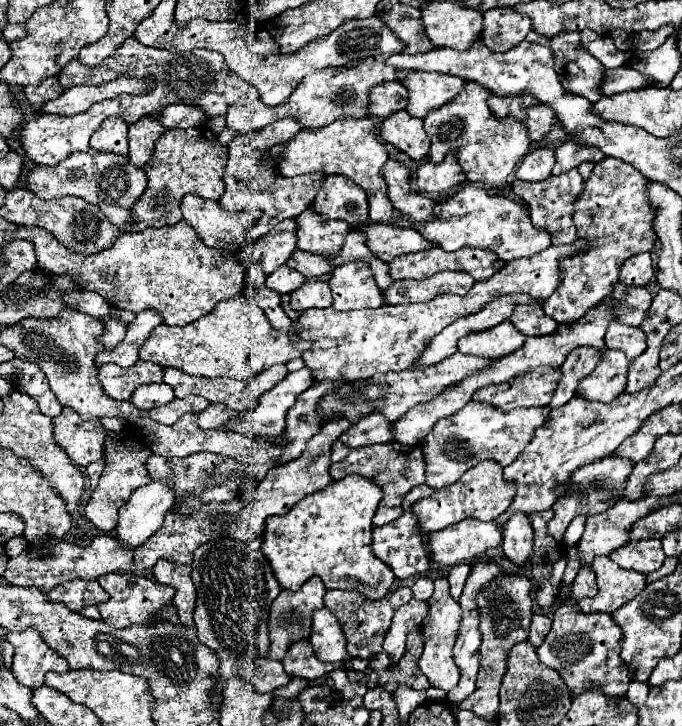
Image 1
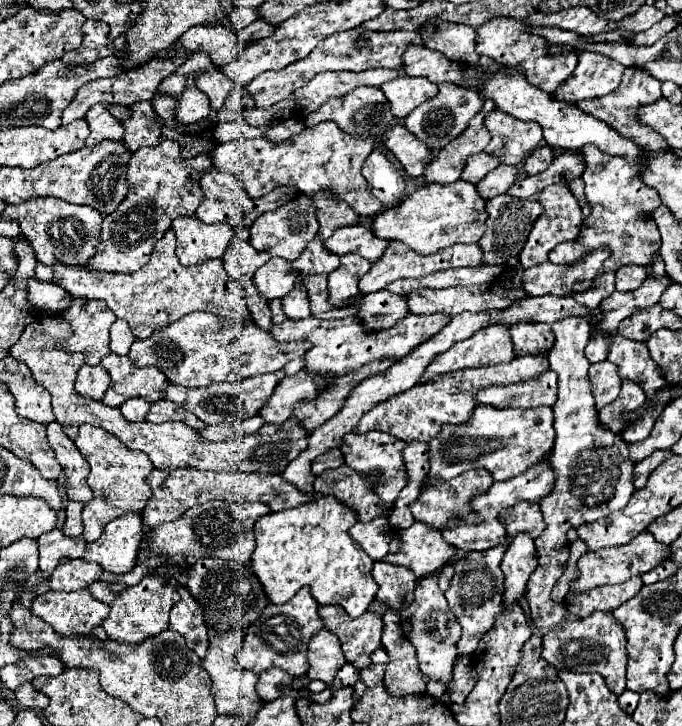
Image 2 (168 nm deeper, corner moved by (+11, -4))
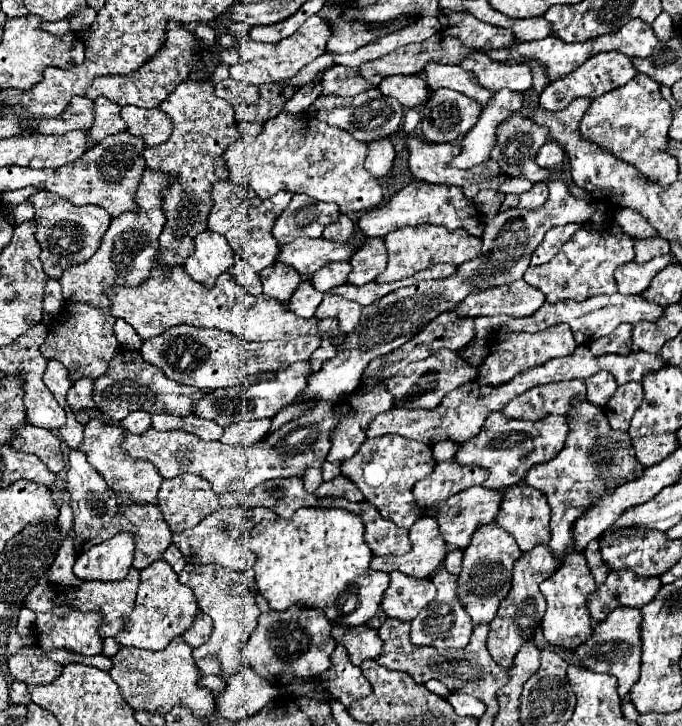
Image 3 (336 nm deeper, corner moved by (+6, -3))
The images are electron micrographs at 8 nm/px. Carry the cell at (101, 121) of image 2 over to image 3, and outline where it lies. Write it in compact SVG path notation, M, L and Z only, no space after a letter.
M98 97L98 101L94 101L94 123L90 127L90 137L100 143L108 135L122 131L126 131L126 123L120 117L120 105L106 97Z

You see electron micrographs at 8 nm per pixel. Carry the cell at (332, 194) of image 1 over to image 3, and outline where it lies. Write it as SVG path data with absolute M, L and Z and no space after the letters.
M340 215L338 221L330 223L322 235L326 235L326 239L334 239L334 241L348 241L352 233L354 233L354 221L348 215Z

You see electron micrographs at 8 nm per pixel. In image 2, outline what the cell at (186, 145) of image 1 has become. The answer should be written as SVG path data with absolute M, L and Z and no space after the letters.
M163 138L153 148L141 148L133 152L127 168L129 192L115 212L107 214L101 224L101 244L97 244L95 256L85 264L85 268L95 272L119 272L131 274L147 264L157 240L169 230L177 216L193 216L197 204L201 202L201 186L191 180L191 172L205 172L211 168L211 156L197 156L193 160L183 160L179 144Z

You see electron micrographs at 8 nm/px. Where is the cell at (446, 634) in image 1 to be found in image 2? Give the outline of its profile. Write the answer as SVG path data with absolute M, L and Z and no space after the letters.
M435 574L419 580L415 588L413 604L401 612L401 624L403 624L405 638L417 648L421 672L427 678L431 678L431 682L427 684L427 692L431 696L441 698L447 690L447 684L451 682L451 670L457 660L457 642L461 638L461 624L453 616L443 592L439 590Z

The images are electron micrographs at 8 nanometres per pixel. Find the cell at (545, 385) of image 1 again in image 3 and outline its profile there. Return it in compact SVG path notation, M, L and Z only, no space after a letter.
M572 379L572 381L546 383L546 385L532 387L530 391L514 397L510 403L506 403L502 413L506 417L530 419L530 421L542 419L544 415L550 415L550 413L566 415L568 403L574 395L580 395L580 397L586 395L584 381Z

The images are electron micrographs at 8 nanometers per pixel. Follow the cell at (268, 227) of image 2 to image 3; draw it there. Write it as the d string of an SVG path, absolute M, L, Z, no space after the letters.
M294 195L290 205L274 221L274 239L278 245L292 243L298 237L320 237L324 227L340 215L334 203L322 203L308 195Z

